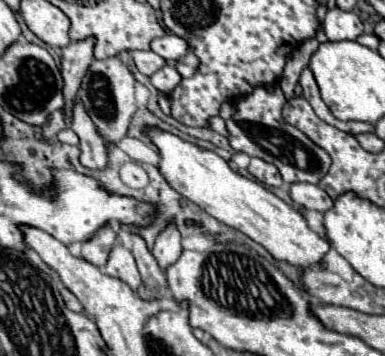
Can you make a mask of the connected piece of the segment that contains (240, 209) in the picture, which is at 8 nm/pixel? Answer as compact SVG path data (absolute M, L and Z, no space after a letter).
M148 130L148 134L160 150L160 172L164 174L168 184L184 198L200 206L218 222L240 230L242 234L264 246L276 260L284 260L296 268L312 268L324 262L326 252L330 250L330 242L318 232L310 230L308 222L298 210L274 196L260 182L240 176L218 154L180 140L170 132Z

